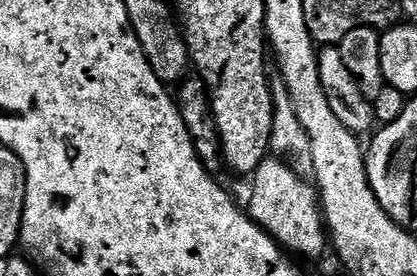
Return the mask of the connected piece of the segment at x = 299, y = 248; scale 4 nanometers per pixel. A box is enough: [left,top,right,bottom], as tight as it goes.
[247,157,327,259]

